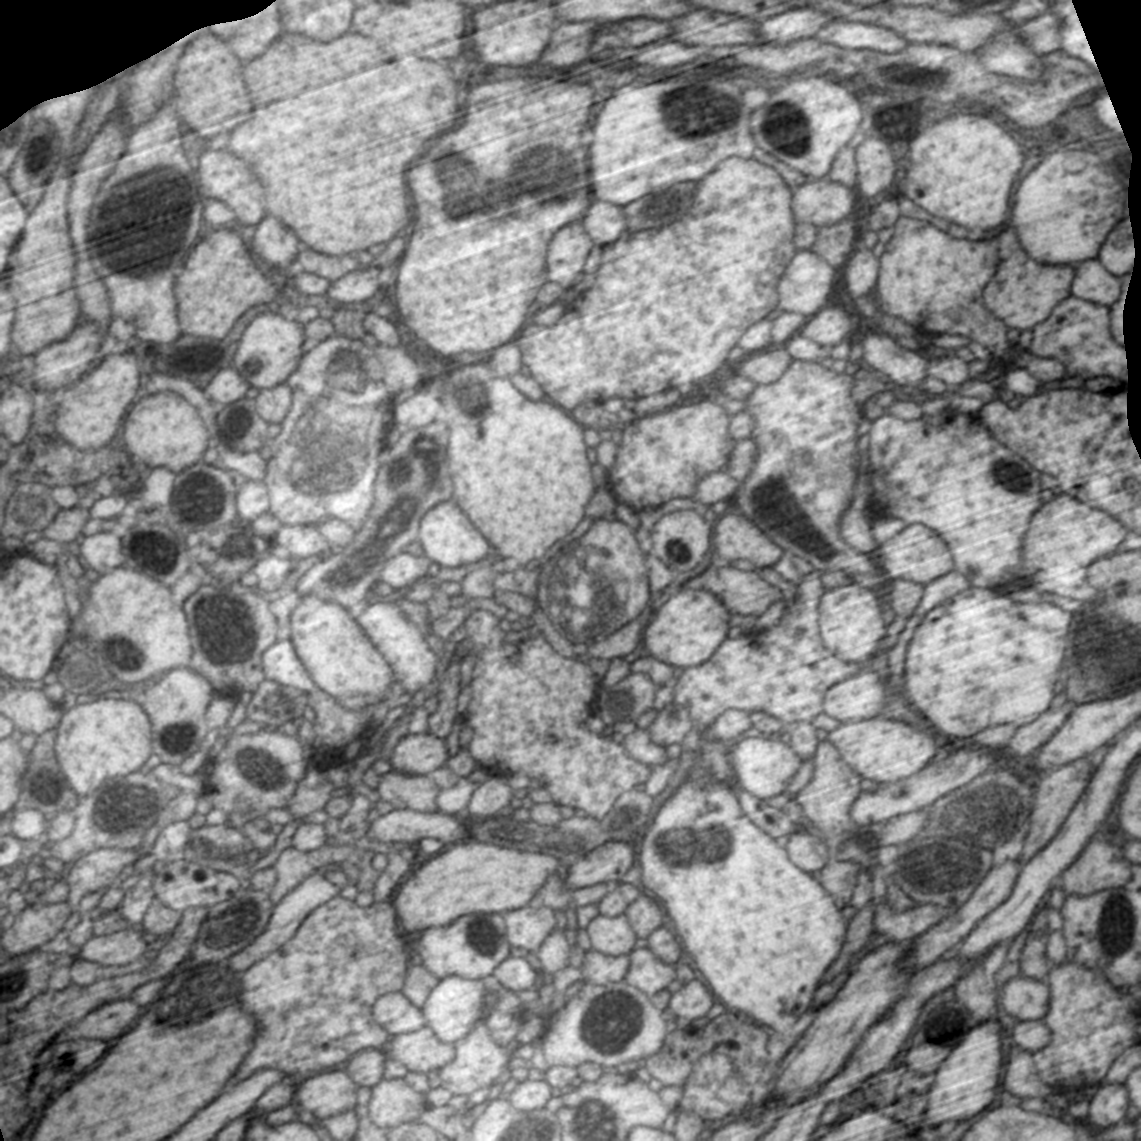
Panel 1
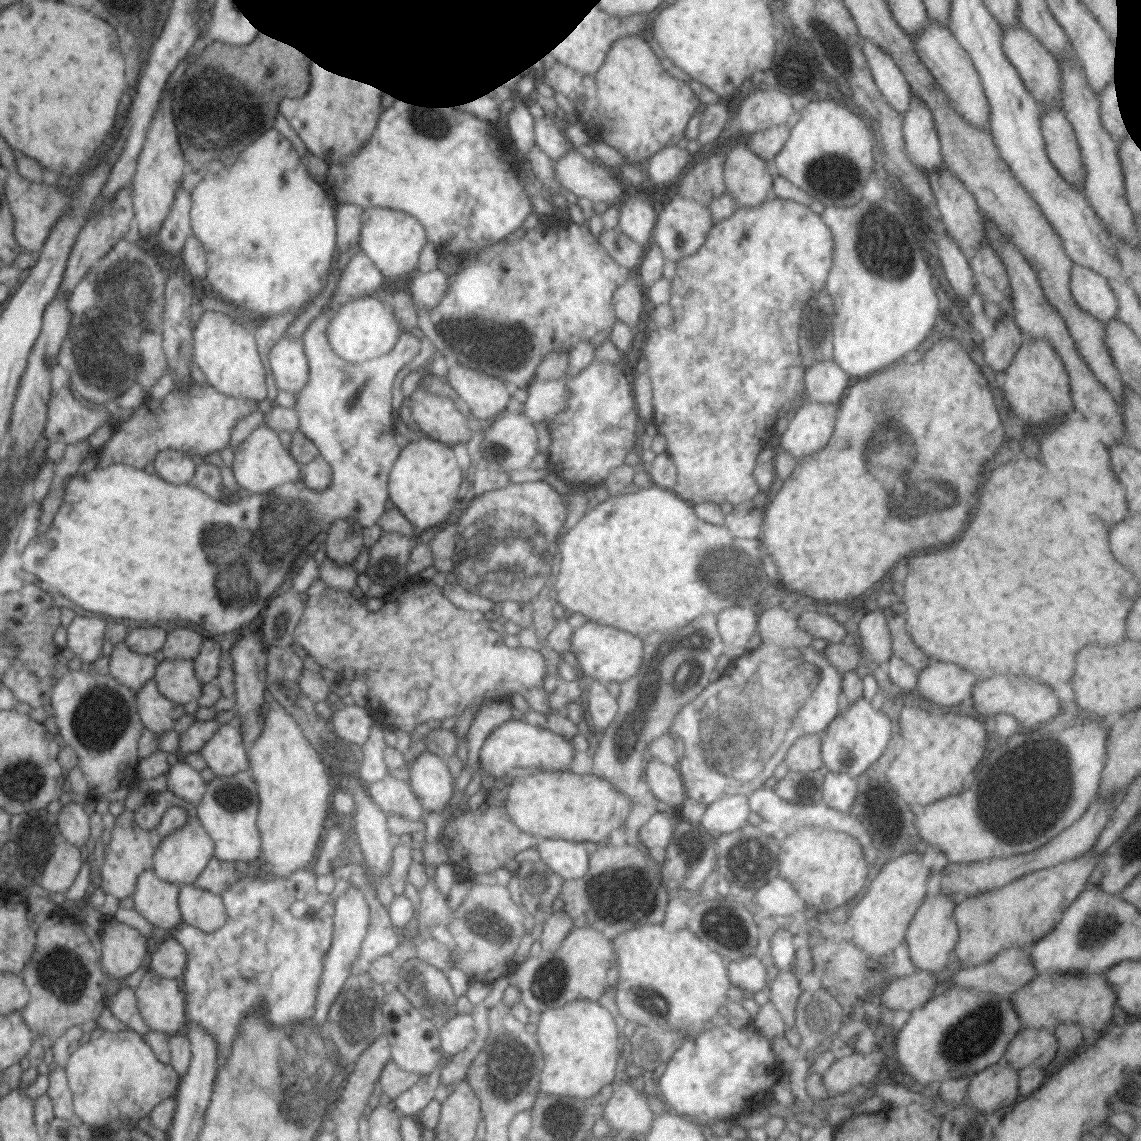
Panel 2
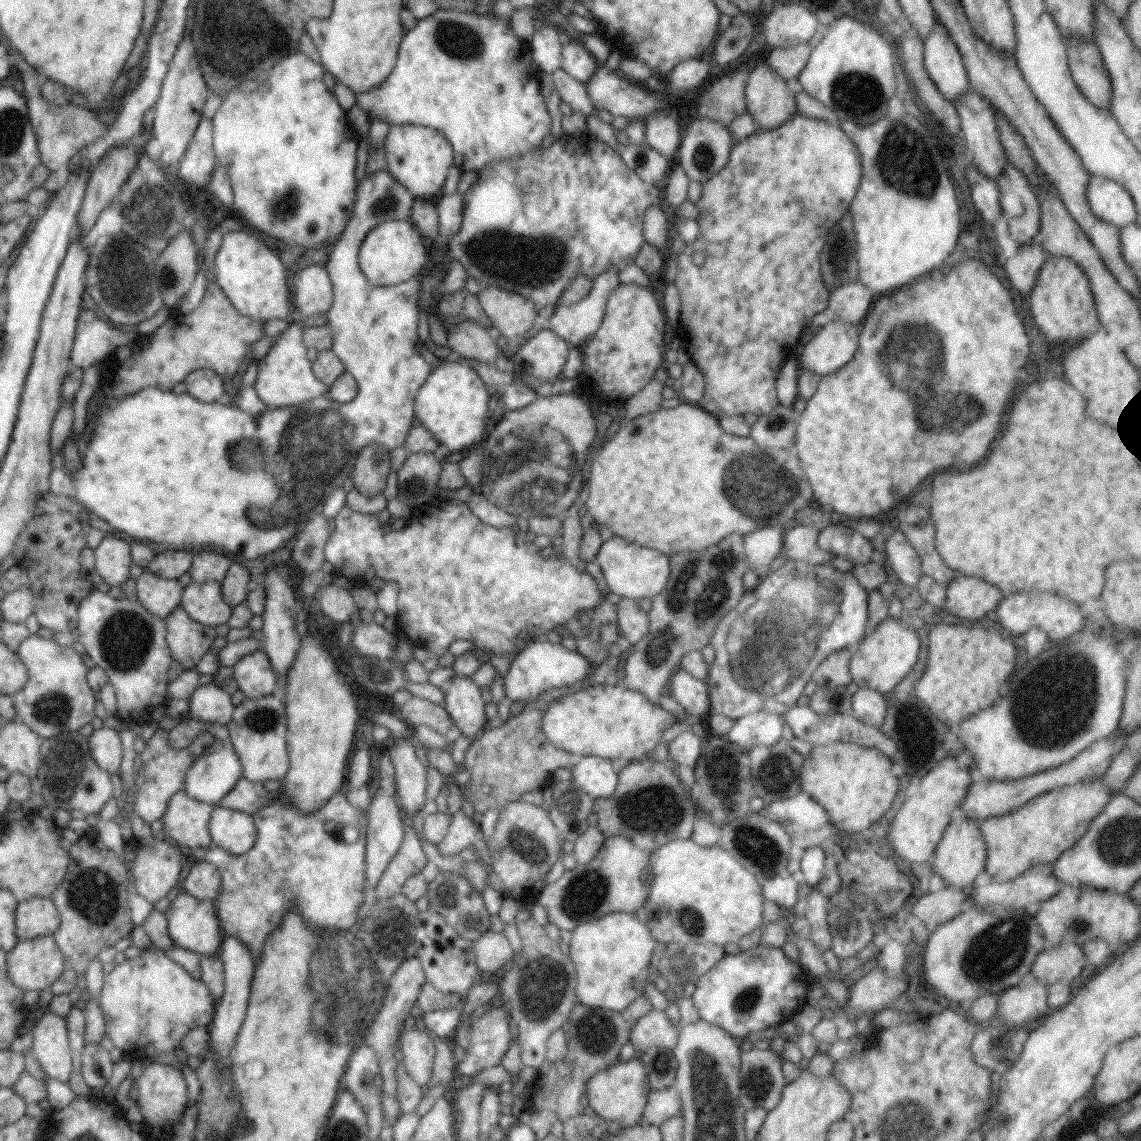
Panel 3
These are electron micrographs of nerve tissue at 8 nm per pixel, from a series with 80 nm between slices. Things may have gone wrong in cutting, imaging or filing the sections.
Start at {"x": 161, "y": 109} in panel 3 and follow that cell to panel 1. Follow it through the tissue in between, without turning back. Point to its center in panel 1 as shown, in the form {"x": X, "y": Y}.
{"x": 1092, "y": 723}

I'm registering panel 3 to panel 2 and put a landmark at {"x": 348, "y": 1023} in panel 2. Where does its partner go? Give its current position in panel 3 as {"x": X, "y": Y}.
{"x": 380, "y": 942}

